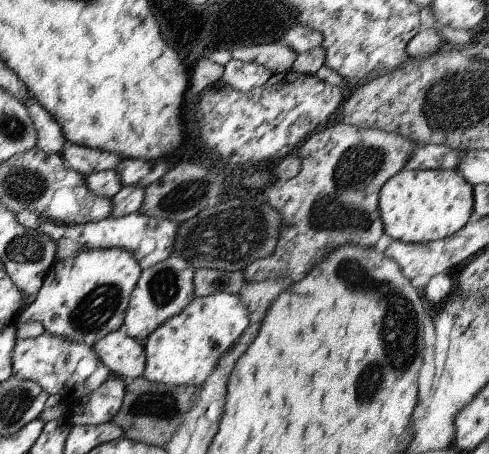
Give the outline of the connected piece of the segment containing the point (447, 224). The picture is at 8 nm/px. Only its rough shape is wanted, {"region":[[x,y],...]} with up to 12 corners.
{"region":[[402,168],[379,192],[383,232],[403,243],[471,220],[456,169]]}

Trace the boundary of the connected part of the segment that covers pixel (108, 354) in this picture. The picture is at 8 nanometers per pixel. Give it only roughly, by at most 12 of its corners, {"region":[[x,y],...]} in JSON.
{"region":[[124,325],[92,348],[112,375],[143,376],[143,342]]}

